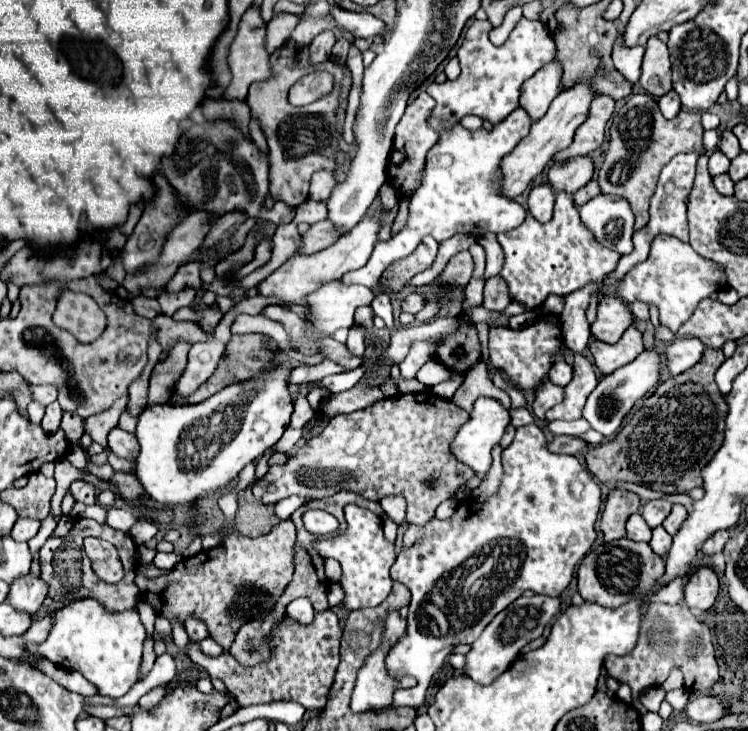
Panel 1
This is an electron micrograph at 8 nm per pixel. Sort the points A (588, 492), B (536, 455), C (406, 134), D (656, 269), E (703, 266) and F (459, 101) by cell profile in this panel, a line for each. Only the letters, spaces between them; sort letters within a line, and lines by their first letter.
A B
C
D E
F

